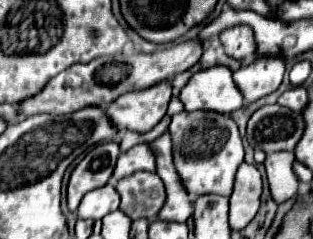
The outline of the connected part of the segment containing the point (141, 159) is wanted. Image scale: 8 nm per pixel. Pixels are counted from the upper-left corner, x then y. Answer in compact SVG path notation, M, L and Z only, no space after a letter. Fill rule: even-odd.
M149 143L135 145L129 149L129 152L121 154L115 166L115 180L121 180L123 176L131 176L135 172L155 172L156 159L155 154L150 150Z

